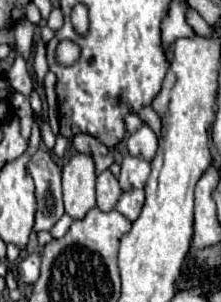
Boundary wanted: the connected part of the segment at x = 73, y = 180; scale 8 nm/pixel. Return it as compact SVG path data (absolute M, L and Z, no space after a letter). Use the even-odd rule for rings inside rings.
M74 153L62 169L62 187L64 187L64 209L66 213L78 221L86 217L86 211L90 211L96 205L96 173L94 173L94 163L88 155Z

